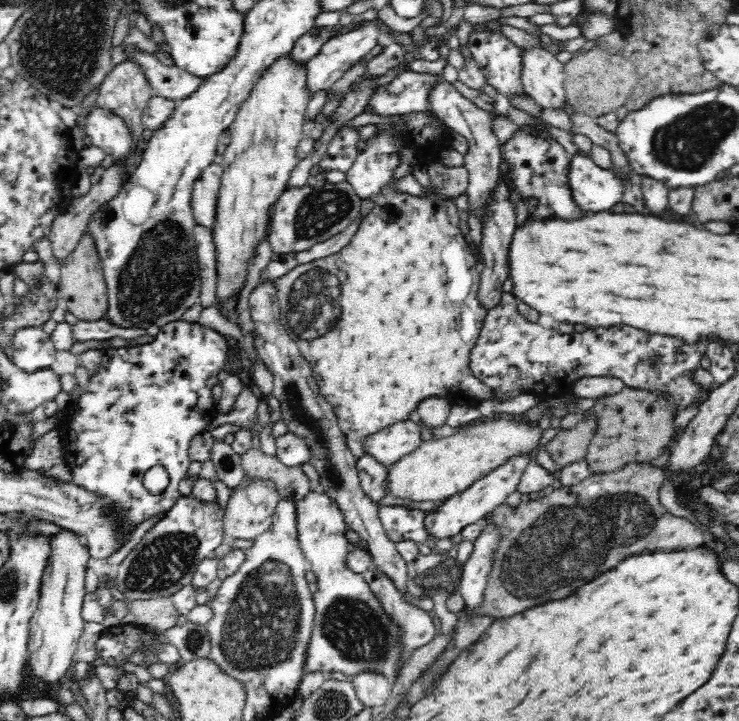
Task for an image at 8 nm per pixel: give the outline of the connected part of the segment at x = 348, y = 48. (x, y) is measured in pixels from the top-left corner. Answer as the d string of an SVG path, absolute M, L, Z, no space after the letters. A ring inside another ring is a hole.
M371 21L348 33L332 36L332 38L328 39L321 46L320 52L303 66L305 70L304 88L309 98L316 96L318 92L330 90L356 62L362 60L362 57L366 56L376 46L379 34L376 22Z

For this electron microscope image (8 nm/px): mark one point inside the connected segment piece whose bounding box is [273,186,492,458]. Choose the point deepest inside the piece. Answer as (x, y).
(404, 281)

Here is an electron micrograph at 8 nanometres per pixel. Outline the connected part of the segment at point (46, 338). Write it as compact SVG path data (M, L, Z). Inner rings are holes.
M41 325L16 327L11 334L10 347L13 361L26 371L49 368L56 358L56 345Z

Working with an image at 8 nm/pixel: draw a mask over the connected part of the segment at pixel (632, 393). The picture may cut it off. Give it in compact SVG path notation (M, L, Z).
M625 387L618 394L597 398L594 405L583 414L583 418L594 422L585 454L591 476L612 474L630 464L650 463L653 458L660 456L674 432L671 408L672 405L662 395L644 389Z

